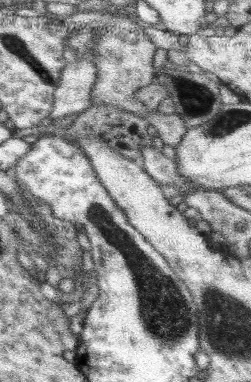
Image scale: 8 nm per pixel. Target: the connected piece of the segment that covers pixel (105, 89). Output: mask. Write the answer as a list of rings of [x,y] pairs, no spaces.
[[[92,21],[86,24],[80,32],[71,37],[68,36],[65,45],[74,49],[77,58],[85,56],[87,48],[91,48],[91,59],[97,70],[96,82],[91,90],[91,105],[109,104],[141,116],[156,128],[164,144],[175,148],[187,131],[182,117],[178,113],[161,113],[157,108],[149,111],[135,95],[137,90],[148,86],[155,78],[153,58],[157,47],[150,41],[148,35],[140,30],[126,30],[126,28],[107,26]]]

